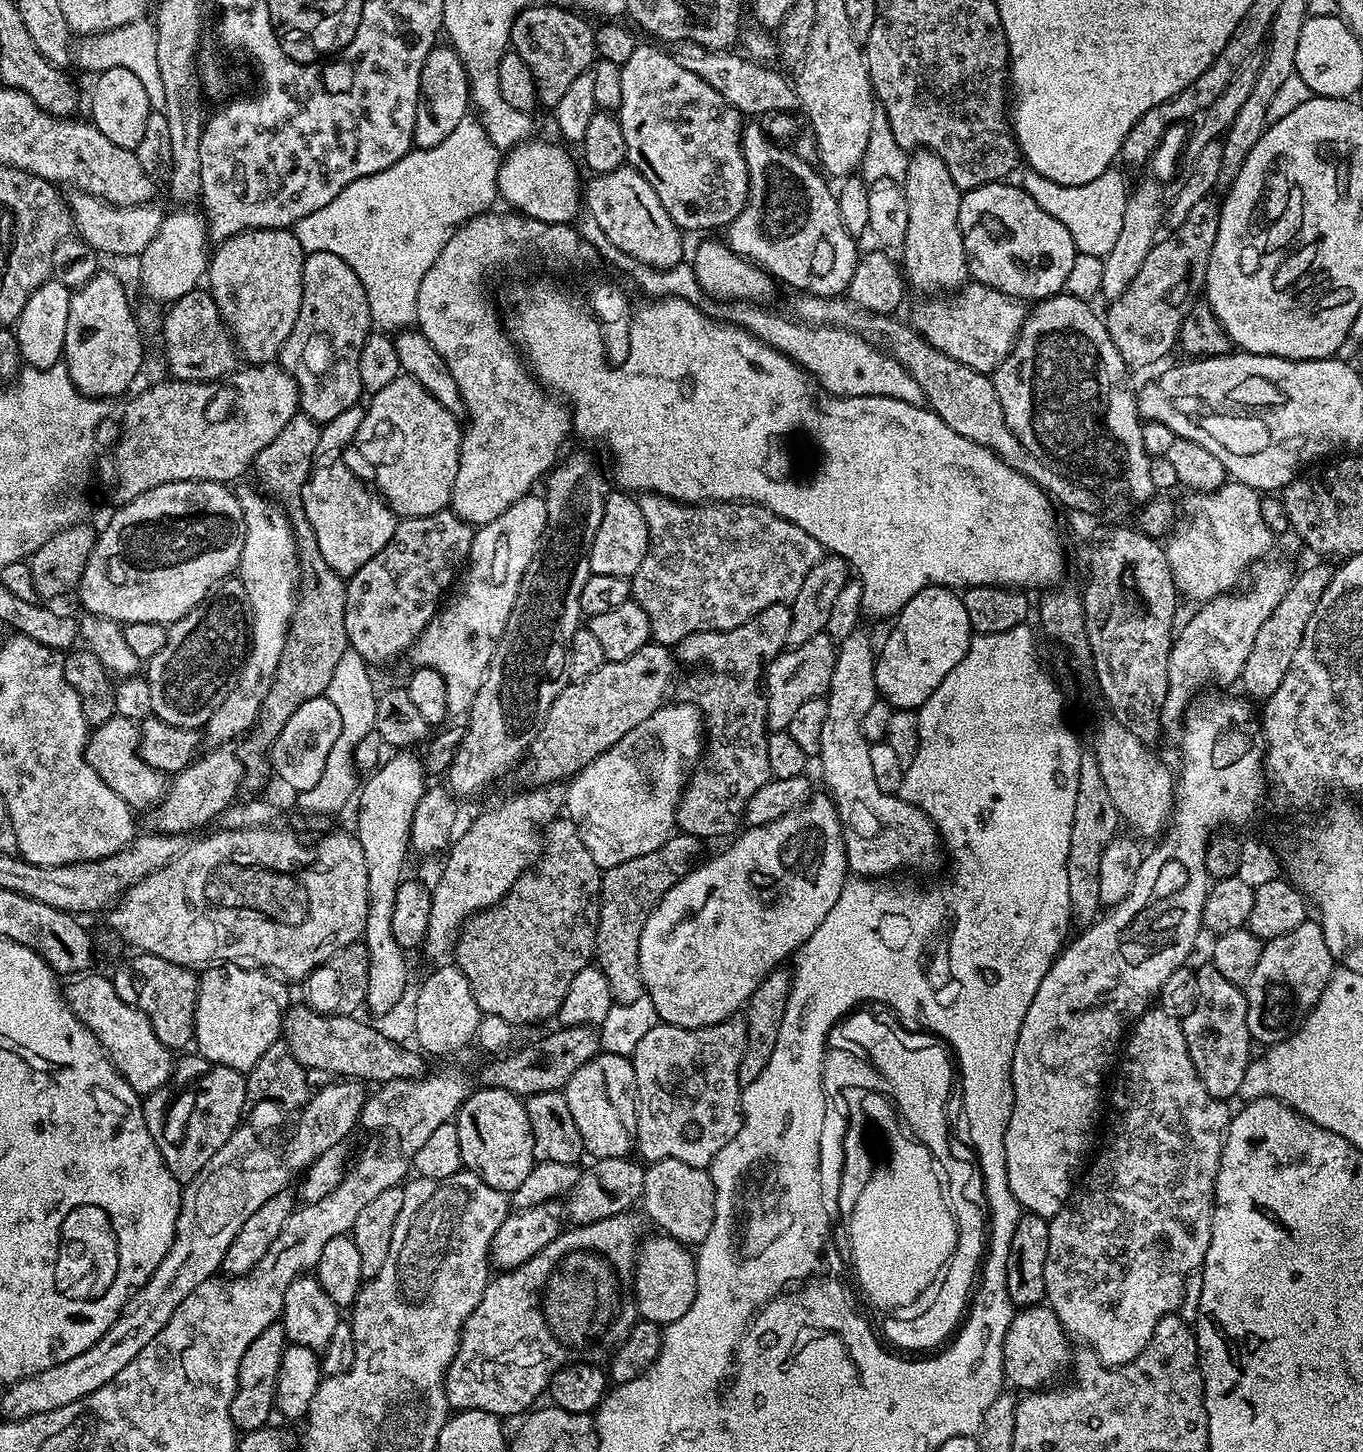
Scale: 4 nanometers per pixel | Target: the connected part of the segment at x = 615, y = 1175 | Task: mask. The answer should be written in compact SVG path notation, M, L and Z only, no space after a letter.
M628 1156L593 1159L592 1165L581 1171L578 1182L574 1182L566 1197L566 1216L573 1225L598 1222L622 1214L633 1207L635 1200L637 1203L643 1197L645 1165L639 1159L632 1159Z

